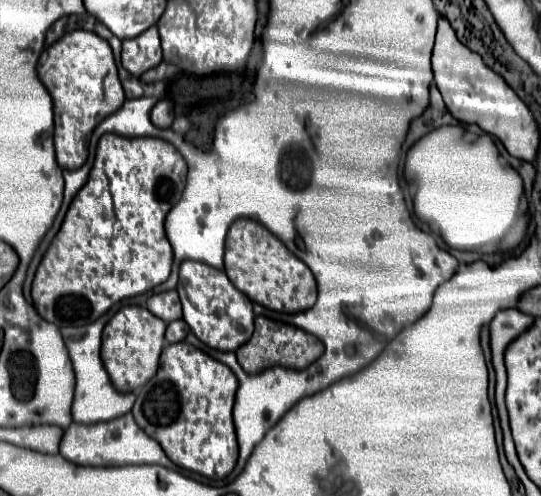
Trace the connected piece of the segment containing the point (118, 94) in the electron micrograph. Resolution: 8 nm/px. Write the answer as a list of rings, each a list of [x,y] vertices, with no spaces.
[[[73,31],[47,47],[37,63],[41,83],[53,97],[55,155],[63,169],[79,169],[87,159],[87,137],[99,119],[117,111],[125,95],[117,75],[113,51],[105,39],[91,31]]]

